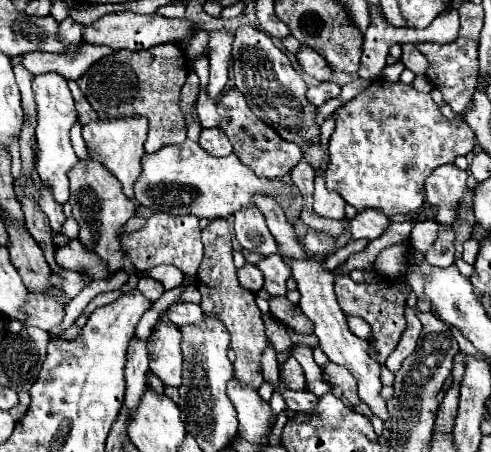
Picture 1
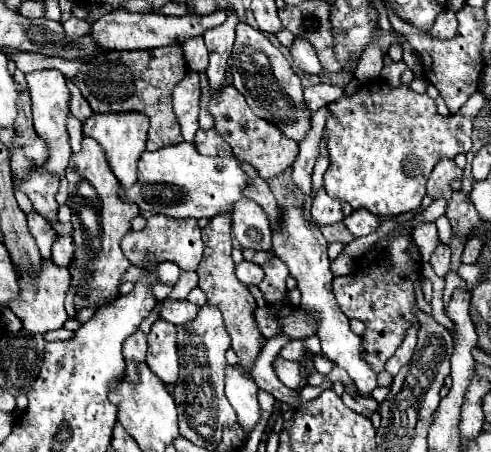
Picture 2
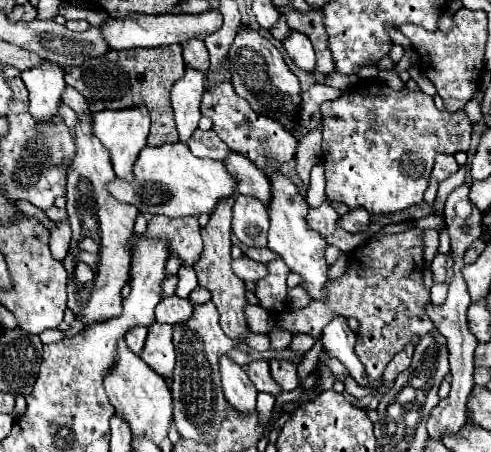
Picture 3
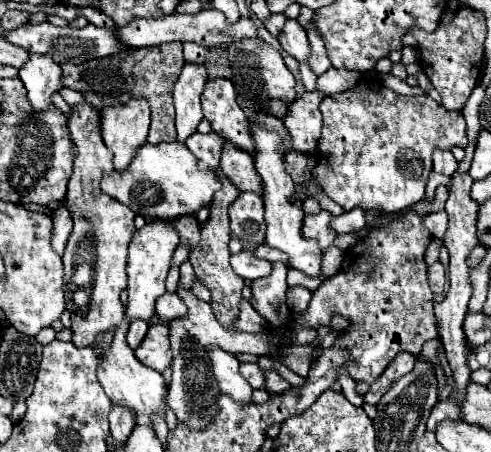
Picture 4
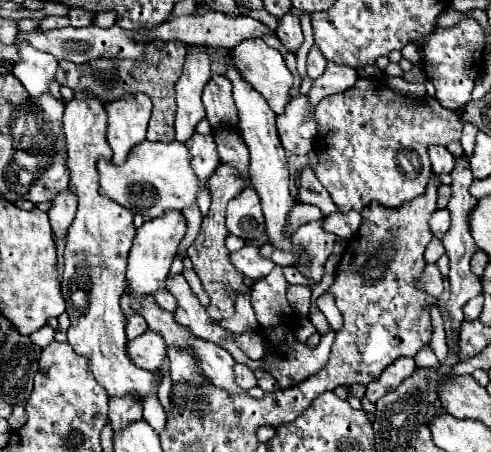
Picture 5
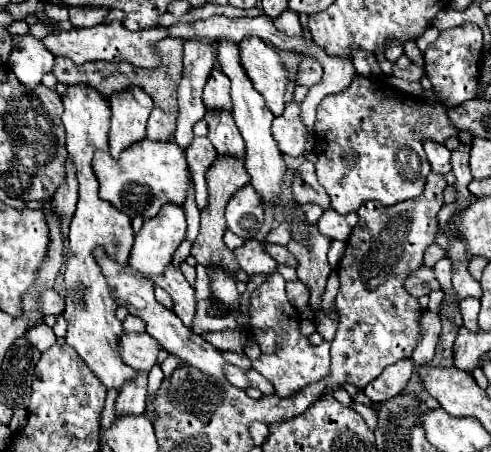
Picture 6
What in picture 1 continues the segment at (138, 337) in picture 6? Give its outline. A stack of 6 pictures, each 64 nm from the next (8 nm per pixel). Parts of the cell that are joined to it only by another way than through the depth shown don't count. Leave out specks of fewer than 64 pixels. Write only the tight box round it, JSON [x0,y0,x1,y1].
[148,322,182,386]

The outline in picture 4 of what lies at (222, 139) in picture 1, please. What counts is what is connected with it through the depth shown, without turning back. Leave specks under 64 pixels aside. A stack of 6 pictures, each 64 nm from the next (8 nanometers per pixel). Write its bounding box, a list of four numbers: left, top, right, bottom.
[186,132,222,170]

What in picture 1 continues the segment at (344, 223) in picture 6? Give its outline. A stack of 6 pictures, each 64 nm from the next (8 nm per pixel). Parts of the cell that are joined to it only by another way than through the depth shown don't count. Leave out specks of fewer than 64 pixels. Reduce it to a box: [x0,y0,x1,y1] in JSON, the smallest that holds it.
[350,210,390,240]

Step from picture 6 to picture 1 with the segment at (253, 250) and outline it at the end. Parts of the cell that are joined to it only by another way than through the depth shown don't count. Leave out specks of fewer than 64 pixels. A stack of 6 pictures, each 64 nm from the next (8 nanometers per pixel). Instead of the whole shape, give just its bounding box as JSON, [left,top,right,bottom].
[238,264,264,292]

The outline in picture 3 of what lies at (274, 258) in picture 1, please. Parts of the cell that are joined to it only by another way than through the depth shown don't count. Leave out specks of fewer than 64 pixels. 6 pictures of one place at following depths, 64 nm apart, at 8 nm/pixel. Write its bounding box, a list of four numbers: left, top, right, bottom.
[254,260,288,314]

